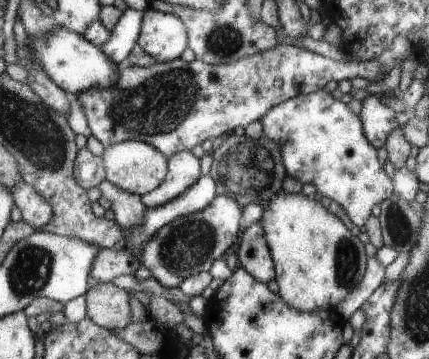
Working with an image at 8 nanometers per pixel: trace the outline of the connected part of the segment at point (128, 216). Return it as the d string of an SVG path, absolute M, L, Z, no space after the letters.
M108 179L102 180L98 188L102 192L102 196L108 198L112 203L109 216L116 219L120 228L130 230L132 226L136 228L144 220L146 207L140 195L120 190L120 188L116 188Z

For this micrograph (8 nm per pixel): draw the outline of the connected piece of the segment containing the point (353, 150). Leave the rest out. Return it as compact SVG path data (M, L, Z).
M324 89L296 96L278 104L259 121L263 126L263 136L276 146L280 146L281 162L286 175L302 182L303 185L314 184L318 194L338 202L350 220L360 229L367 223L372 208L378 202L382 203L384 199L392 196L392 180L388 178L388 174L382 168L382 162L378 160L376 148L368 142L360 116L354 114L344 102L332 98Z

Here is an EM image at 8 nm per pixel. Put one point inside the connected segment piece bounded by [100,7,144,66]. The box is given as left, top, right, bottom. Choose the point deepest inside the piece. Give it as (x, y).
(124, 36)

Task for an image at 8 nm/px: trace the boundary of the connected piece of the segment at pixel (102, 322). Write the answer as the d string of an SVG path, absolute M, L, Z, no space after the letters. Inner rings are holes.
M113 283L91 287L85 294L87 317L106 330L126 328L132 322L128 292Z

